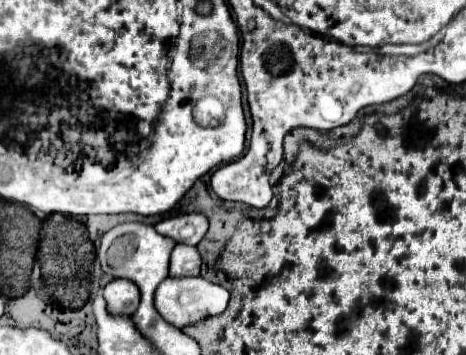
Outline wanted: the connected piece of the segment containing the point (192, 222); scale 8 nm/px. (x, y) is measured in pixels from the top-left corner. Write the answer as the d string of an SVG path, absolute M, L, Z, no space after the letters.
M187 213L171 219L163 219L155 225L157 233L173 239L175 243L197 245L207 233L207 217L201 213Z

